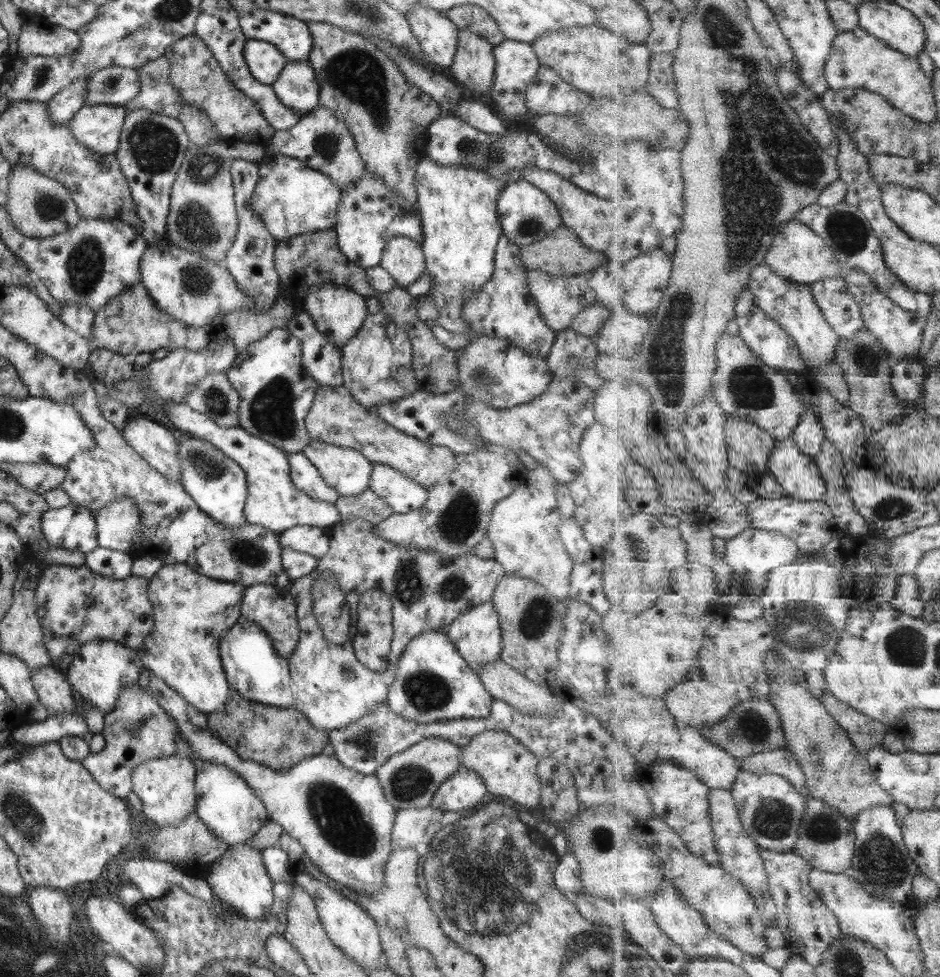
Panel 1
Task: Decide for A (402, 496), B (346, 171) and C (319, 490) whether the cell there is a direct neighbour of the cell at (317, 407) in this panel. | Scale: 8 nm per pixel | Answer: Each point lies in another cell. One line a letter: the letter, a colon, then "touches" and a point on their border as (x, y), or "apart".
A: touches (401, 474)
B: apart
C: apart

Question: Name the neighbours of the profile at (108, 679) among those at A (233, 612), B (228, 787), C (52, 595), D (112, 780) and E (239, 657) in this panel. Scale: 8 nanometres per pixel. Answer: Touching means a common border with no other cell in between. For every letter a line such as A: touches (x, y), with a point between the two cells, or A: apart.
A: touches (138, 657)
B: apart
C: touches (90, 641)
D: touches (117, 696)
E: apart

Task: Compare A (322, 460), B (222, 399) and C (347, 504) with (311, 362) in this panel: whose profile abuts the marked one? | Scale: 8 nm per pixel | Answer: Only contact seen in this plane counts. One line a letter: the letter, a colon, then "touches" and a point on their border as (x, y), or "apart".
A: apart
B: apart
C: apart

